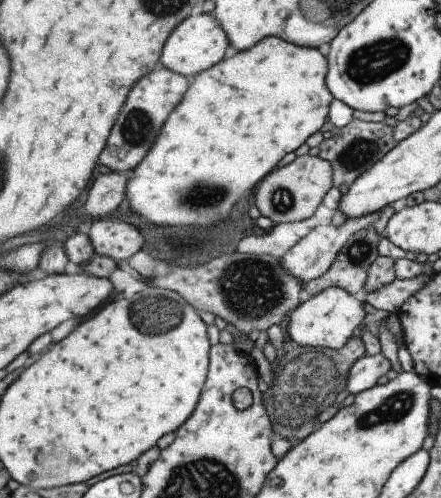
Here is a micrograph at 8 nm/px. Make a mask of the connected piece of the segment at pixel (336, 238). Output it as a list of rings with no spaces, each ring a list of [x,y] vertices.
[[[381,212],[371,213],[371,215],[363,215],[363,217],[358,217],[357,219],[345,219],[339,227],[334,227],[333,225],[319,225],[314,227],[304,235],[293,245],[283,253],[283,257],[279,258],[279,263],[281,267],[295,279],[299,279],[301,284],[311,281],[320,275],[323,275],[325,271],[331,267],[334,257],[337,252],[343,247],[345,241],[348,237],[351,237],[355,231],[359,229],[367,229],[369,225],[372,225]]]

